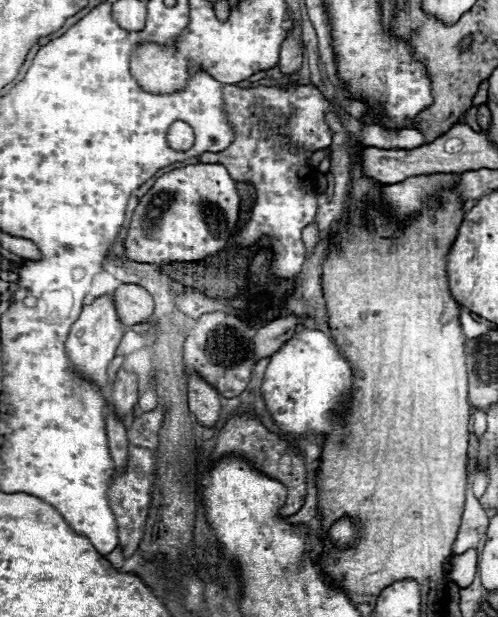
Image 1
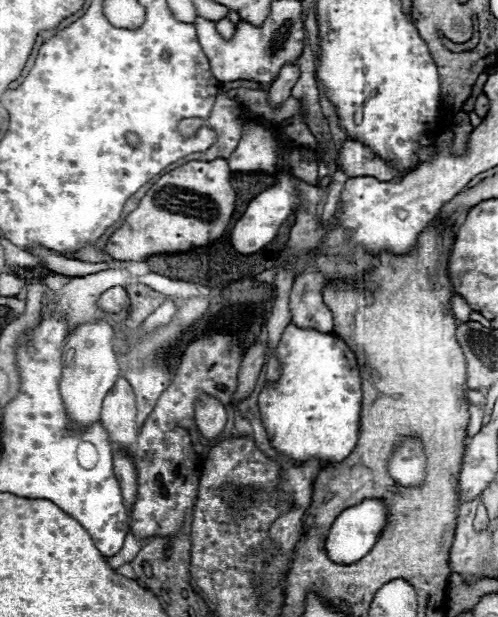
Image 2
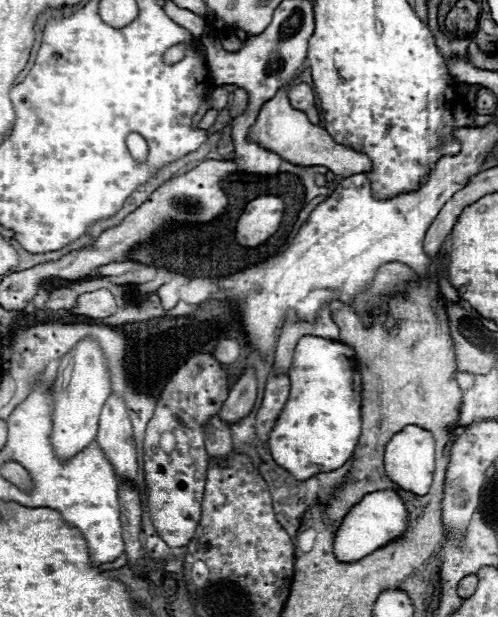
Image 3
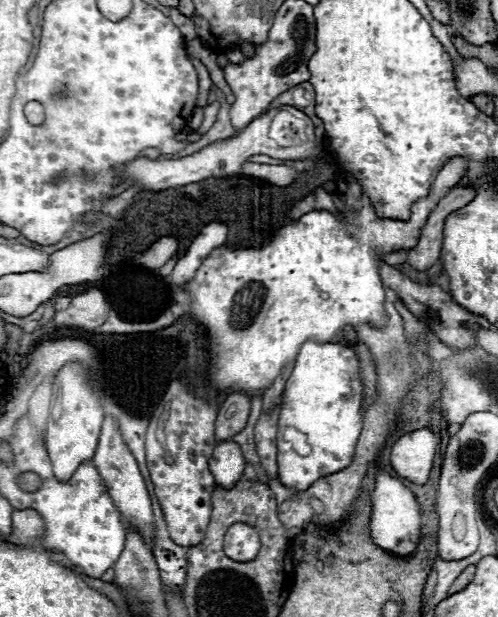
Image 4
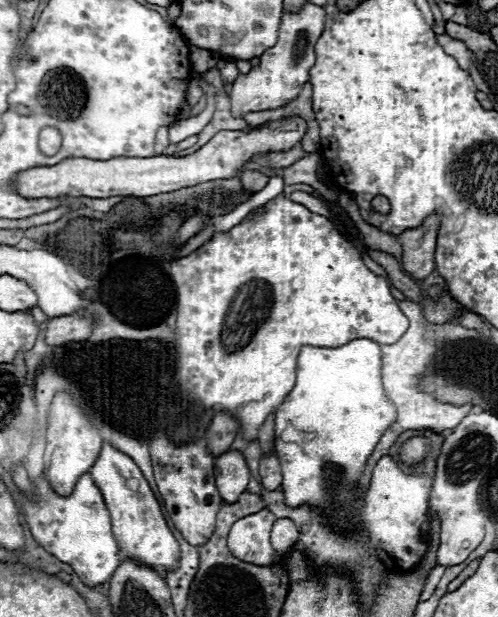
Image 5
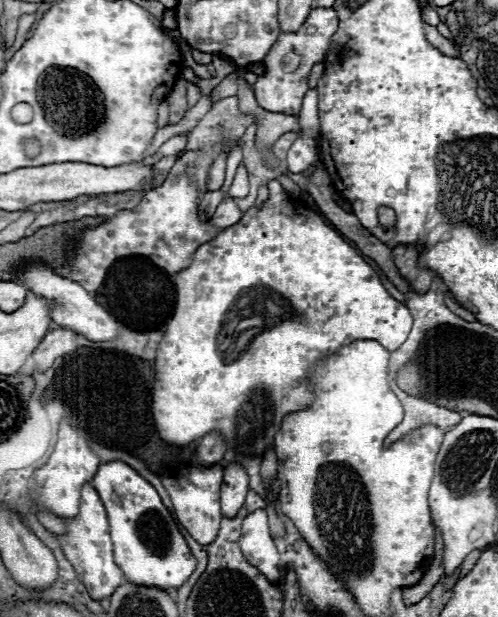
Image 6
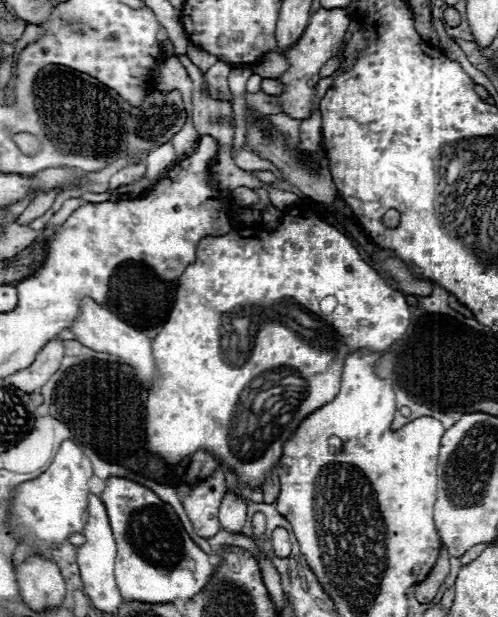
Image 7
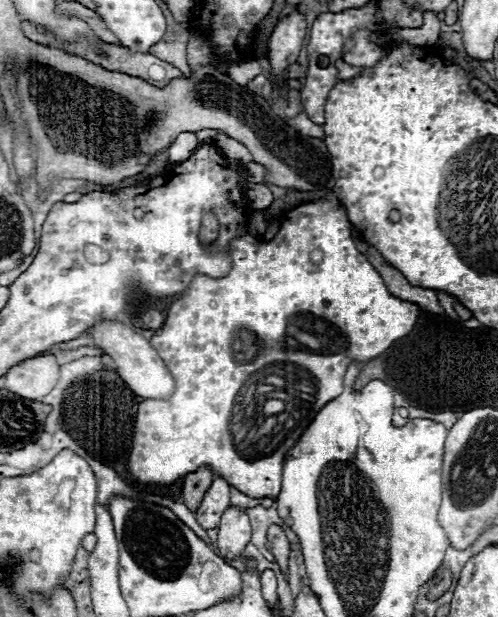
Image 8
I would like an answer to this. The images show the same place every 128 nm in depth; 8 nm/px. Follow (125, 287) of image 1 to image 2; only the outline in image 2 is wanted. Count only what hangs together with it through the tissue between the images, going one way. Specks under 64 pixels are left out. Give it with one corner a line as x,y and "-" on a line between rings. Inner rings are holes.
114,286
114,288
108,288
102,296
100,296
100,308
104,312
112,312
112,314
118,314
120,310
132,310
132,300
130,296
126,294
126,290
122,286

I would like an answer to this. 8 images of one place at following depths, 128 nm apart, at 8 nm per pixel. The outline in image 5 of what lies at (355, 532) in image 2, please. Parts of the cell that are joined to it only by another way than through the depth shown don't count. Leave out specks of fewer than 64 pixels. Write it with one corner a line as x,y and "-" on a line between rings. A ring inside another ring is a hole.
356,338
338,348
304,346
300,350
296,366
296,384
276,410
276,454
280,458
284,476
282,490
286,496
286,504
290,508
298,508
300,504
320,506
326,510
330,520
338,522
340,526
348,526
354,520
360,520
368,530
370,546
374,554
380,558
380,562
392,572
410,572
422,558
428,544
428,492
432,488
432,480
424,474
404,474
390,456
384,456
374,466
372,480
362,502
354,502
354,486
360,478
360,472
364,472
364,464
372,454
376,440
380,440
384,428
388,428
388,424
392,424
394,418
396,408
392,408
392,402
384,396
380,384
380,346
374,340
-
286,424
292,424
292,428
296,428
302,434
314,436
304,446
298,446
302,448
302,452
282,452
280,436
286,430

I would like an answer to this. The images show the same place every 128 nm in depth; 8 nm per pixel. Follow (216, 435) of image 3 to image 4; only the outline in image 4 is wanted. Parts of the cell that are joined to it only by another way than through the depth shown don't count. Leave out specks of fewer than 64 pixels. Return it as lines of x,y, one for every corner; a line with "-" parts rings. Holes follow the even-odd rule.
234,440
218,442
208,464
214,474
216,484
224,488
232,488
244,472
244,456
242,456
240,446

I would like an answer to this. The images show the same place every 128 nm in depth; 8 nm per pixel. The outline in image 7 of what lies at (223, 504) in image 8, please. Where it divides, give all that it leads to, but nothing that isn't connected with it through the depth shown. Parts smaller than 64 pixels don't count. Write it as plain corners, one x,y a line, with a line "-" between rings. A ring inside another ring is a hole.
218,466
214,474
208,476
206,480
200,480
196,484
180,482
176,488
182,494
182,506
196,534
206,540
216,536
222,530
218,522
218,508
226,494
222,468

